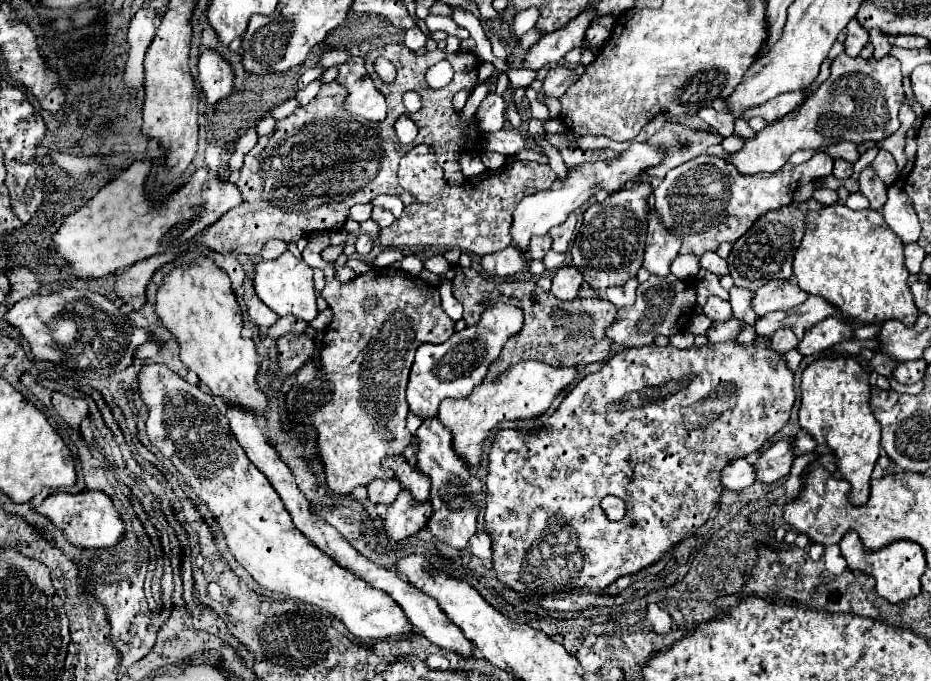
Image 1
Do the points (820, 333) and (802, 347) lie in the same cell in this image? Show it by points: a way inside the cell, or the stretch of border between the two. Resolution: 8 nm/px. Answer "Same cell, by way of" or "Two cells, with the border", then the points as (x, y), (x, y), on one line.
Same cell, by way of (812, 337)

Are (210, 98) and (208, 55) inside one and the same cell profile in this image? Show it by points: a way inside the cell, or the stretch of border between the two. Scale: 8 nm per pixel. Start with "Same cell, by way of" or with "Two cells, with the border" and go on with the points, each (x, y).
Same cell, by way of (211, 87)

